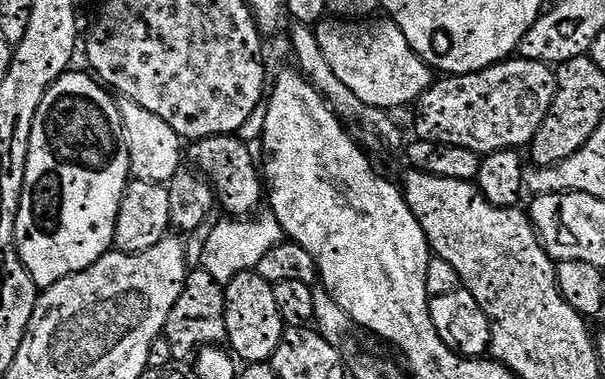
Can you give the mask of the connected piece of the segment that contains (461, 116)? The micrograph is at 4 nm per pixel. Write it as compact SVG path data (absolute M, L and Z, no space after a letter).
M521 56L483 70L481 74L450 76L442 83L431 85L418 99L418 134L423 142L435 142L445 146L459 146L476 152L479 156L493 156L502 150L518 150L529 147L538 135L538 129L550 115L558 91L558 75L545 62L530 62Z

